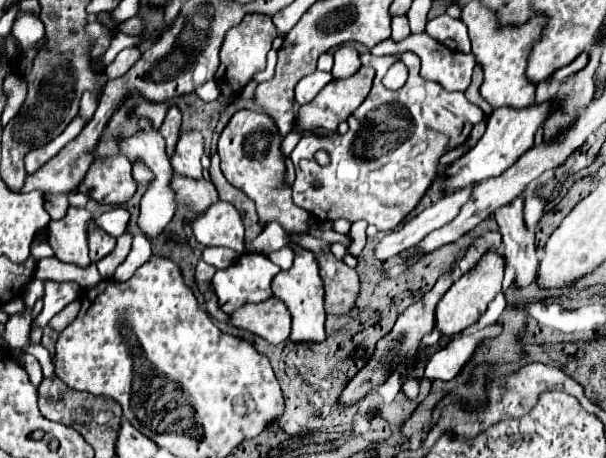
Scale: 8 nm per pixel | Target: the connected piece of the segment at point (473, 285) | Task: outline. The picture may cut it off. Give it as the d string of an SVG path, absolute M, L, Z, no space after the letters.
M488 252L480 262L464 276L460 276L452 288L444 294L444 298L438 302L436 308L436 328L444 338L452 338L456 334L462 334L466 328L478 324L482 314L486 312L488 304L496 298L498 292L502 292L502 276L504 276L504 258L498 252Z

